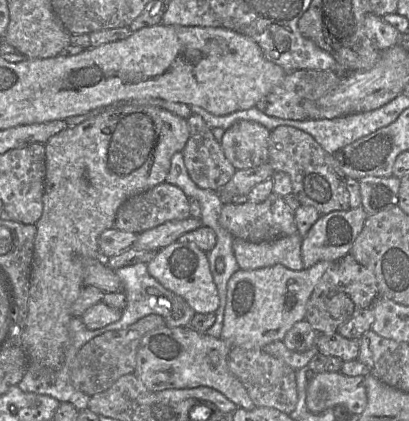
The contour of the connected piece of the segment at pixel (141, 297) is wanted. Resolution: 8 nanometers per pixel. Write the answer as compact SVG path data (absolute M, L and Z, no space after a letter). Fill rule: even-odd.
M138 263L132 266L122 267L115 270L115 273L122 282L123 292L126 295L127 299L127 305L122 312L122 317L117 322L100 328L99 330L102 330L102 332L97 336L107 331L124 329L150 314L157 314L163 317L163 319L165 320L165 326L169 328L188 327L190 325L193 316L196 314L194 310L182 297L165 289L156 279L154 279L148 272L147 264ZM159 296L163 296L164 298L169 300L171 304L173 302L178 302L183 311L182 317L179 319L173 319L172 313L171 311L169 311L169 309L157 306L157 300Z

